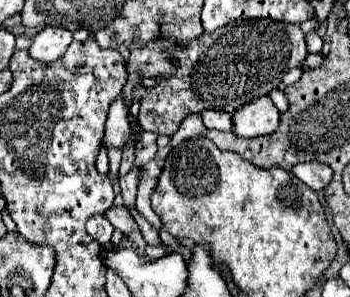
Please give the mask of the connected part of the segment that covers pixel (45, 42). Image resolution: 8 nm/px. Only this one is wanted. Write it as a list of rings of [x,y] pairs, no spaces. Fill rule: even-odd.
[[[44,26],[36,36],[32,46],[28,48],[30,56],[34,56],[38,62],[54,62],[58,60],[66,48],[72,42],[72,32],[58,26]]]

